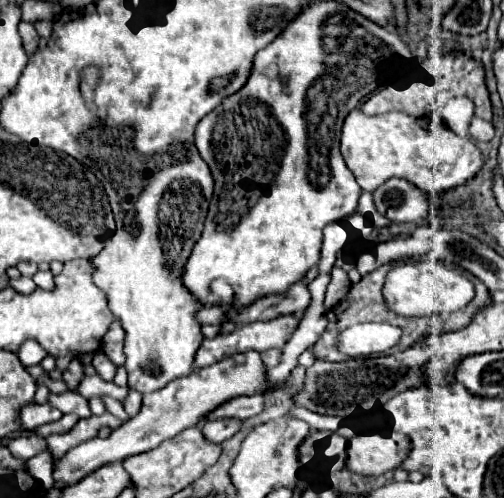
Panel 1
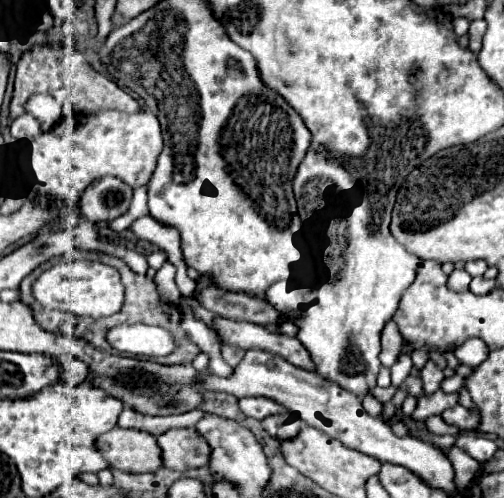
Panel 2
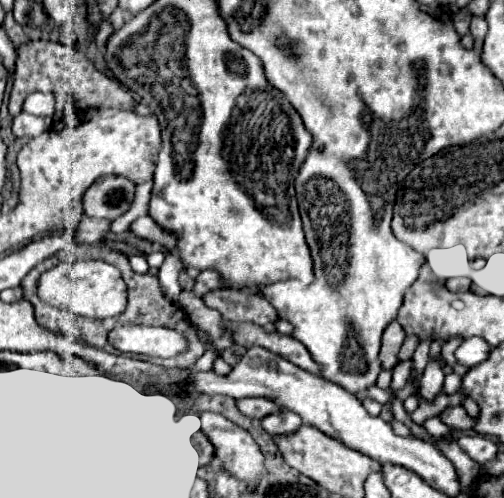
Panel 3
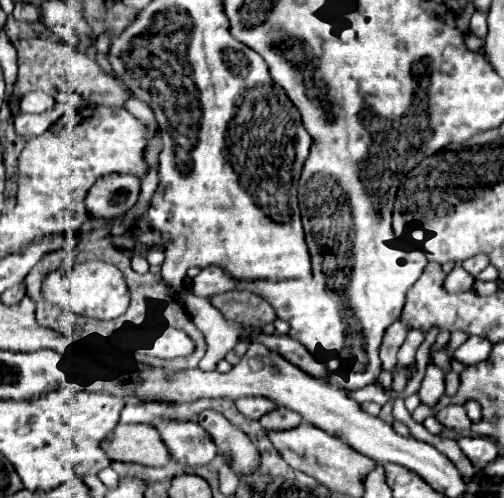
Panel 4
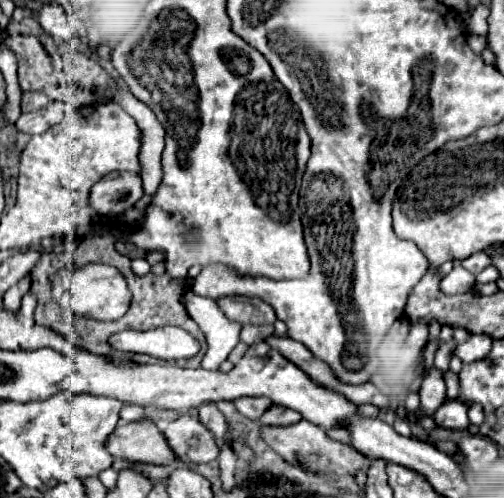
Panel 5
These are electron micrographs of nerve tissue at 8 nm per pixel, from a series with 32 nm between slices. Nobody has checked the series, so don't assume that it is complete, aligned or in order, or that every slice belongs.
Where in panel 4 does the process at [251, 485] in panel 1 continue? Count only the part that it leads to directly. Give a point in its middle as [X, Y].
[232, 441]

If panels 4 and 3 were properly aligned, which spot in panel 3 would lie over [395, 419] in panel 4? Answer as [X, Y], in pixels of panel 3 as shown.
[395, 419]

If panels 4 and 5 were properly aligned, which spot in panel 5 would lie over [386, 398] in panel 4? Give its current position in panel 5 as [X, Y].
[386, 398]

